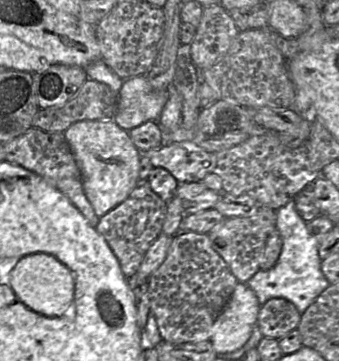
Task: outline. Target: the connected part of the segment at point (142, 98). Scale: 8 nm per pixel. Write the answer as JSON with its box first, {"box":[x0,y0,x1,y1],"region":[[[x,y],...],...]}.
{"box":[113,76,168,132],"region":[[[146,76],[126,79],[113,120],[128,132],[148,121],[157,122],[167,100],[168,91],[154,89]]]}

